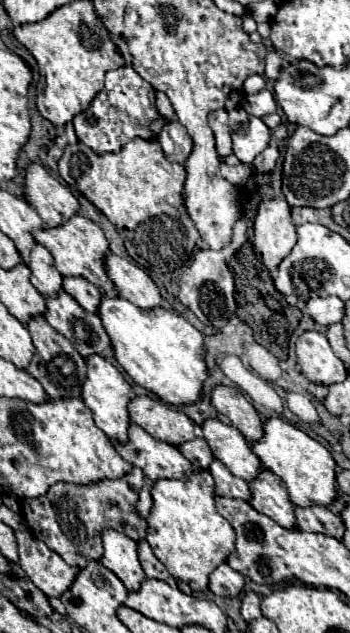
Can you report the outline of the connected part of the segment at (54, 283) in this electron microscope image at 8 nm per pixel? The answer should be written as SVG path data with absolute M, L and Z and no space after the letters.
M35 244L31 258L29 258L29 270L31 270L31 284L47 296L57 294L61 290L61 274L53 266L53 256L49 256L49 250L43 244Z

